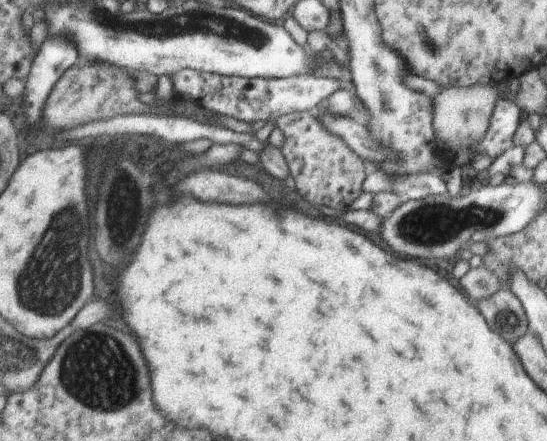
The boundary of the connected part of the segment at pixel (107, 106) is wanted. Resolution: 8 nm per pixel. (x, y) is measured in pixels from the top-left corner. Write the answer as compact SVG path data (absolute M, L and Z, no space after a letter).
M84 60L73 65L73 67L69 67L63 73L61 79L57 81L49 99L47 99L47 105L43 109L43 125L45 125L45 128L41 131L49 129L59 133L63 129L71 129L71 127L77 127L77 125L83 125L83 123L89 123L89 121L103 121L129 113L146 114L146 105L141 103L141 91L137 89L137 81L133 77L133 72L129 68L119 68L106 63L91 63Z

